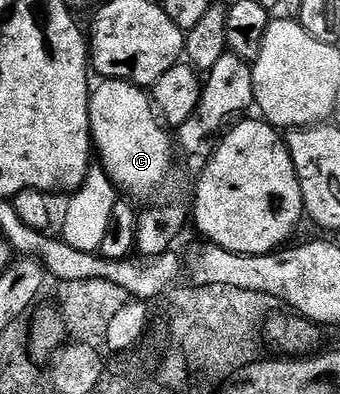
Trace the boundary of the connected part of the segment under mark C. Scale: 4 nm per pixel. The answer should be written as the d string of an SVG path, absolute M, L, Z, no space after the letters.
M108 79L101 83L90 93L90 139L97 159L98 156L102 159L100 167L119 193L127 192L125 195L130 198L153 197L176 160L171 133L169 136L165 132L167 129L160 123L151 97L137 84Z

